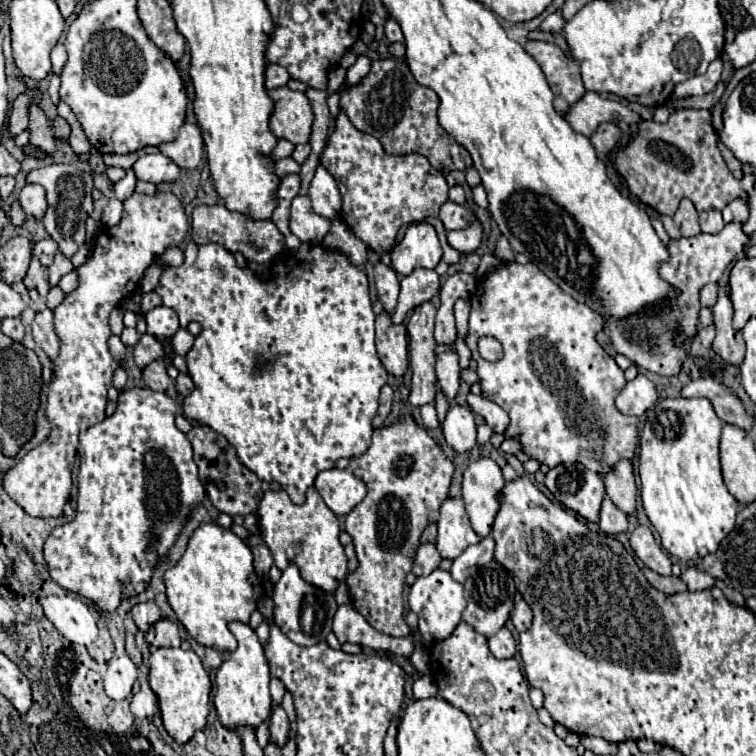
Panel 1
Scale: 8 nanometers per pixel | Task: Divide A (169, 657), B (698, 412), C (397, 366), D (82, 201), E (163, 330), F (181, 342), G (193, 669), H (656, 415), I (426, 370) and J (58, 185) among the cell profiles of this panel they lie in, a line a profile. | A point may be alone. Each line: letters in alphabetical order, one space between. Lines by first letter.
A G
B H
C
D J
E
F
I

